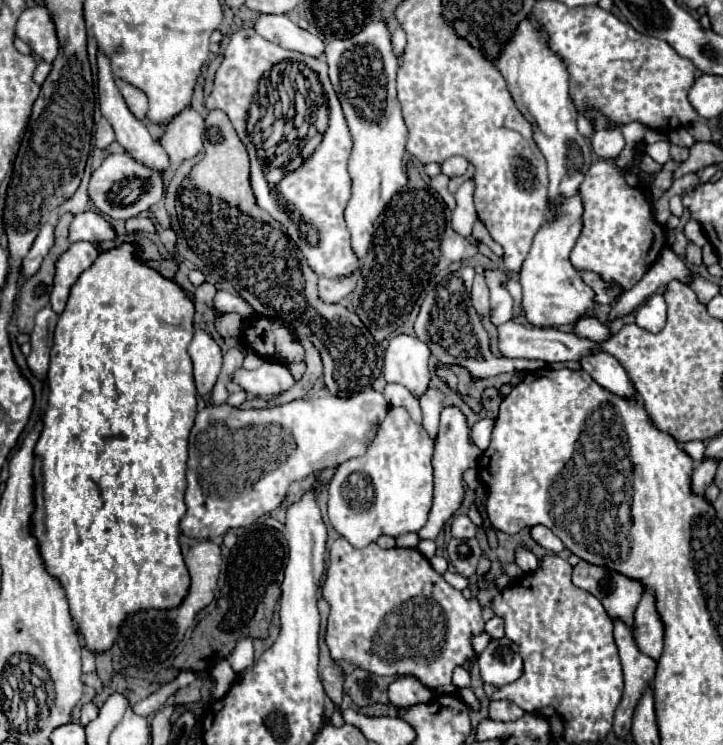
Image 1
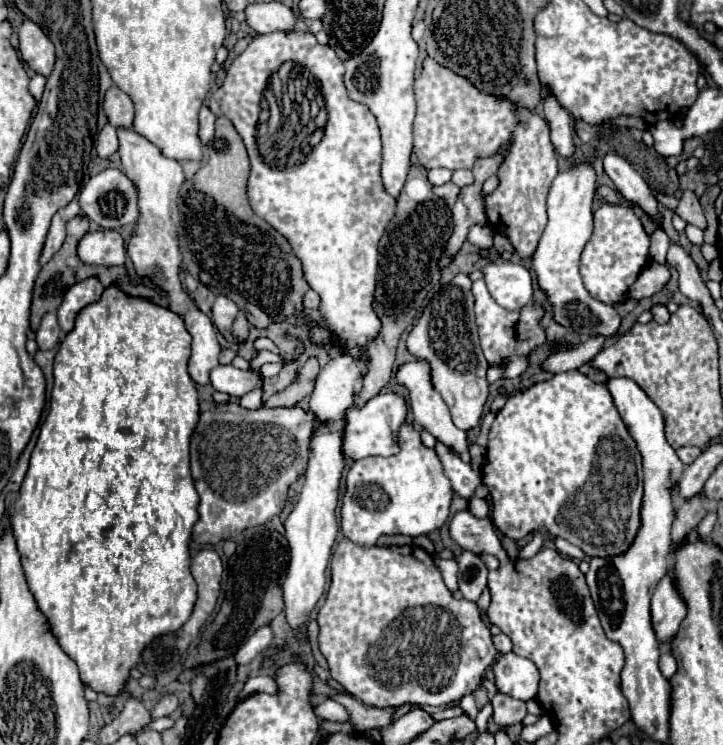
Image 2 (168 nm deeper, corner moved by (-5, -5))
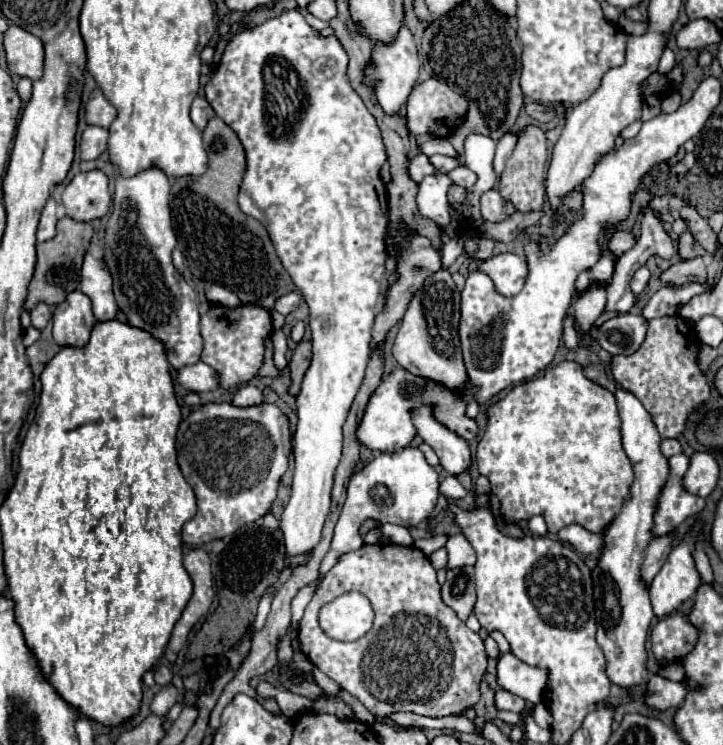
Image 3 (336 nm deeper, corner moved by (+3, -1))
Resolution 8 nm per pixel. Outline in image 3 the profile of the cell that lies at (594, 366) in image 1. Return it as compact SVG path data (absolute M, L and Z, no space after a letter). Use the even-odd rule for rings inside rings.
M624 390L616 392L618 412L622 418L622 444L632 460L636 480L632 484L630 496L624 500L624 508L620 516L616 516L606 532L606 548L598 558L598 566L592 570L594 582L594 600L596 600L596 622L598 632L596 640L606 656L606 674L608 678L622 686L632 688L638 684L646 684L650 696L646 696L646 704L658 710L678 708L686 694L700 690L700 684L684 684L670 682L662 676L652 676L646 672L646 636L648 626L654 616L652 604L648 598L648 590L640 580L640 564L644 560L644 548L652 540L652 516L656 508L656 498L660 488L668 476L668 460L660 454L660 436L656 426L652 424L650 414L644 410L642 402Z

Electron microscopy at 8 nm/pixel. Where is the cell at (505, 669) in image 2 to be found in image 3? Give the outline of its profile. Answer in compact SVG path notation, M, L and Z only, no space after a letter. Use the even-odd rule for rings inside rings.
M502 654L498 658L498 684L526 702L538 704L546 688L546 670L530 666L514 654Z

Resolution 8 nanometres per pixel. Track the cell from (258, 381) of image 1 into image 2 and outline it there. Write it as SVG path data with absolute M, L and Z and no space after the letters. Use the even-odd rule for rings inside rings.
M230 364L226 366L216 366L210 372L210 382L216 390L226 392L234 398L240 398L248 392L252 392L254 388L262 388L264 386L264 378L258 370L250 368L250 370L240 370L234 368Z

